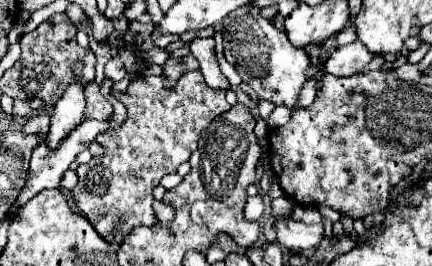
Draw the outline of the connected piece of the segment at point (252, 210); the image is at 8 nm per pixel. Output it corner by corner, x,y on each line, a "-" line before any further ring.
260,195
247,198
244,215
248,220
257,220
264,212
264,202

